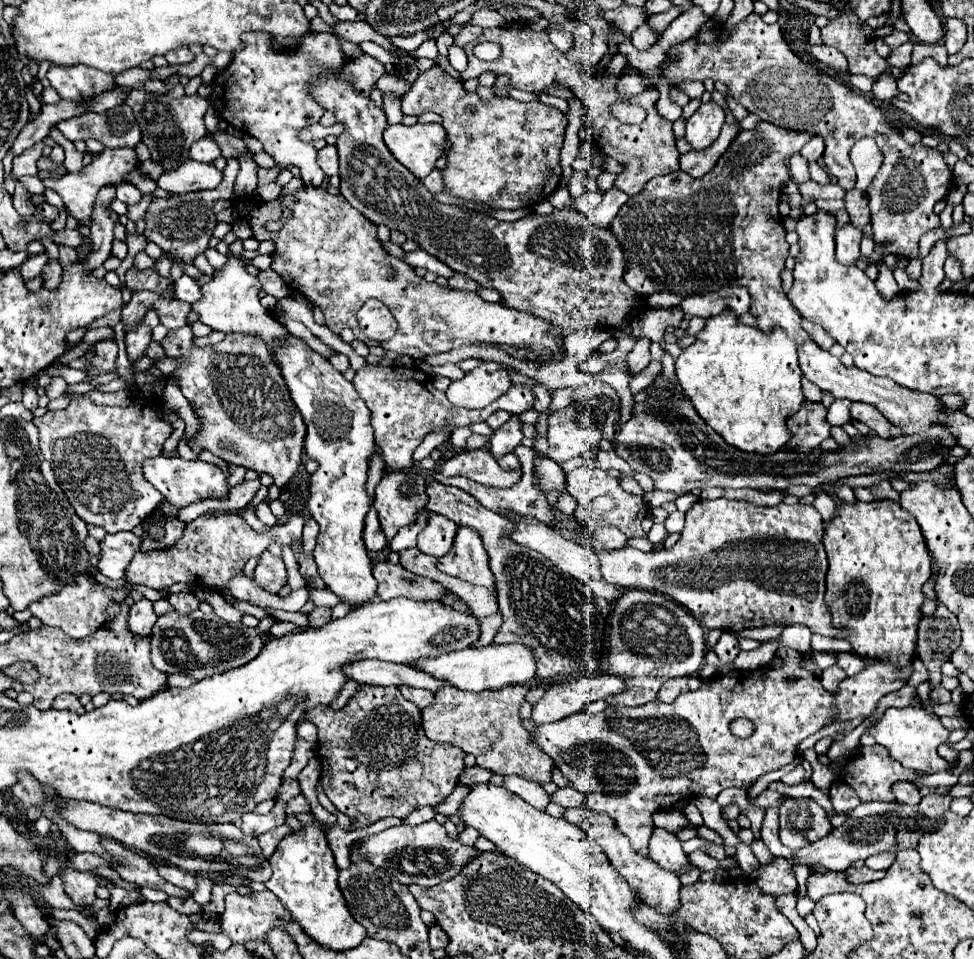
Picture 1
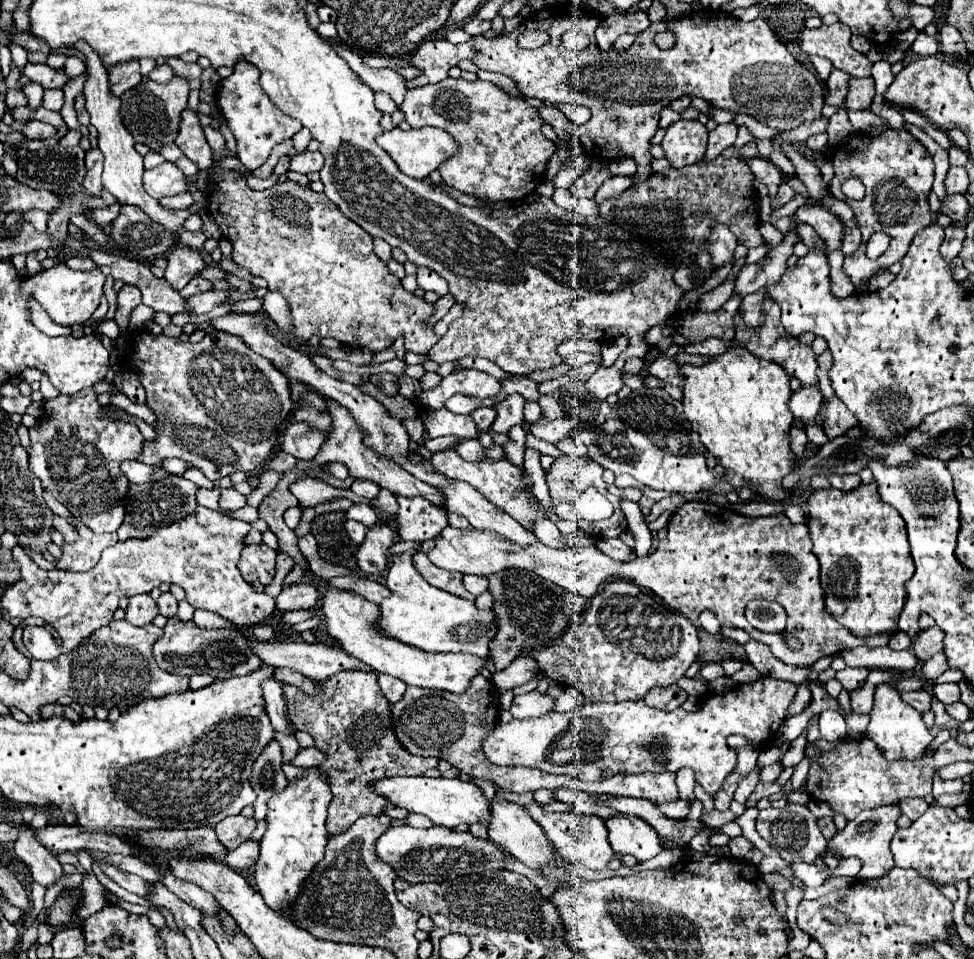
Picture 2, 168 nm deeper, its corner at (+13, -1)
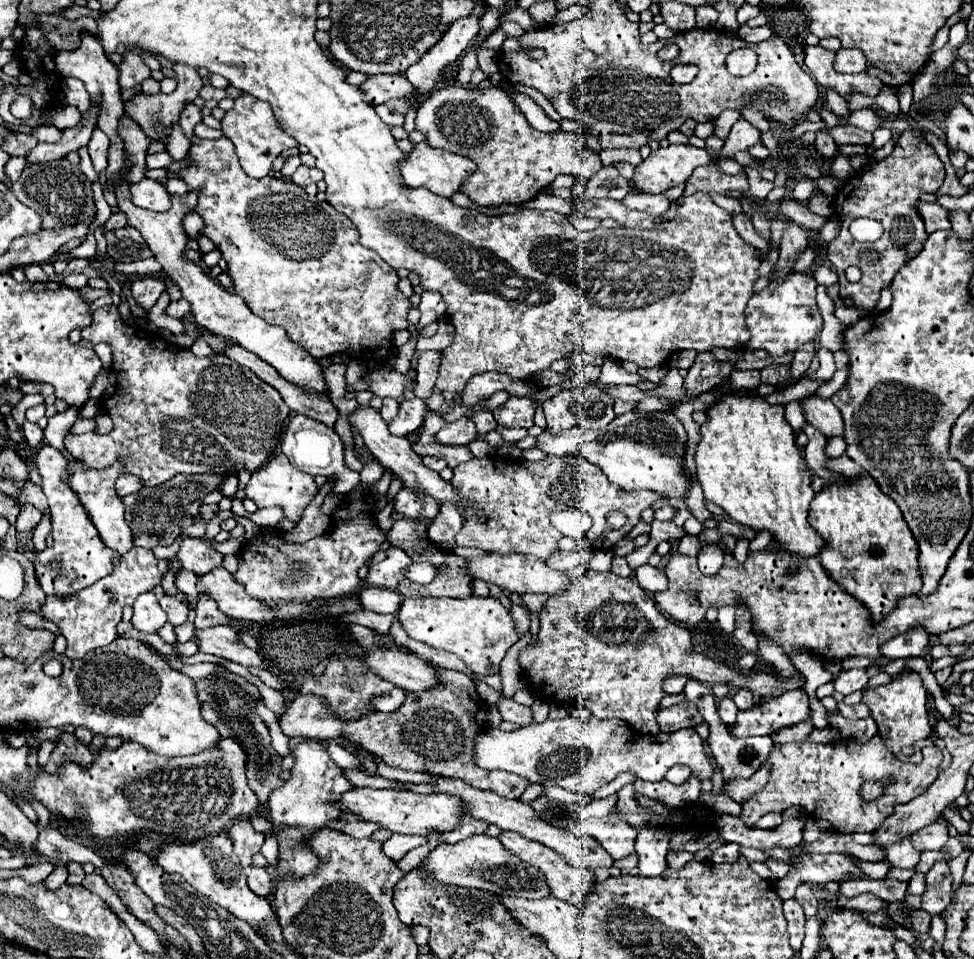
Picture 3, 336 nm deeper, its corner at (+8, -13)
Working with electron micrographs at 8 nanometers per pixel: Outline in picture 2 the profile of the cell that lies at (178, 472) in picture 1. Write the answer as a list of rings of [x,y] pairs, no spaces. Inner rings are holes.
[[[123,461],[121,471],[131,483],[137,483],[137,485],[147,483],[147,481],[163,481],[163,479],[171,477],[171,473],[165,471],[163,467],[143,465],[141,461]]]

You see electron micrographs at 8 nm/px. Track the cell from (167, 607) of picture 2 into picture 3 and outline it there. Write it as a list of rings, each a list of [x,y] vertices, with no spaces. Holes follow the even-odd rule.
[[[164,595],[160,599],[160,607],[164,609],[164,613],[168,615],[168,621],[172,625],[182,625],[186,619],[188,619],[188,605],[182,603],[180,599],[176,597],[170,597],[170,595]]]

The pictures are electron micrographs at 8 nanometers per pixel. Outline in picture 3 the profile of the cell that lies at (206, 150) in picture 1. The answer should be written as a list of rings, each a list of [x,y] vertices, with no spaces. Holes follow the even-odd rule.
[[[164,151],[164,153],[154,153],[154,155],[148,155],[146,157],[146,165],[148,165],[148,169],[166,169],[168,165],[172,163],[172,159],[170,159],[170,155]]]

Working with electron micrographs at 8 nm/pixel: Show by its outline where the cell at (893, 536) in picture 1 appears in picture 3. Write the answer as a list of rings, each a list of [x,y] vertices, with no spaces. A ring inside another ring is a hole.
[[[870,475],[848,477],[848,485],[824,485],[810,503],[808,521],[828,545],[820,553],[820,563],[830,573],[830,577],[840,583],[842,589],[846,589],[852,597],[866,605],[874,621],[880,621],[886,613],[890,613],[902,597],[908,597],[910,593],[918,593],[922,589],[918,571],[918,543],[904,517],[900,517],[898,505],[880,491]]]

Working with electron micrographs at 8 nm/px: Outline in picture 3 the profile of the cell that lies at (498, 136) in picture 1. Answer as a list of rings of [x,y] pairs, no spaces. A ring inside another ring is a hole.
[[[458,85],[440,87],[420,103],[418,115],[416,115],[416,129],[426,135],[426,141],[432,147],[440,147],[440,149],[464,155],[478,165],[476,173],[472,173],[470,179],[466,179],[466,183],[462,185],[462,193],[468,195],[474,203],[484,207],[496,207],[502,203],[512,203],[512,205],[524,203],[536,197],[542,189],[550,187],[550,183],[558,175],[590,179],[602,167],[600,157],[586,147],[582,135],[566,133],[566,131],[540,133],[532,129],[524,113],[518,109],[518,105],[500,87],[490,87],[484,91],[464,89]]]

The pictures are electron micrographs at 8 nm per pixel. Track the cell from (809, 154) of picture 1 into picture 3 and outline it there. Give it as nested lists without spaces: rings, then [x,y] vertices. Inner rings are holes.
[[[820,129],[820,131],[816,131],[816,151],[818,153],[822,153],[824,157],[834,157],[836,155],[836,143],[834,143],[834,139],[830,137],[830,133],[828,133],[828,129]]]

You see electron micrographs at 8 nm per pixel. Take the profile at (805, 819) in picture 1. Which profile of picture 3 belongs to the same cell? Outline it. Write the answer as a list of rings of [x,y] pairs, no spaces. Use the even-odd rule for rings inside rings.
[[[826,853],[826,855],[802,855],[796,859],[796,865],[790,869],[786,879],[776,881],[776,893],[782,899],[792,899],[794,891],[800,883],[824,885],[828,881],[848,881],[848,879],[864,879],[866,875],[852,861],[852,857],[842,853]]]

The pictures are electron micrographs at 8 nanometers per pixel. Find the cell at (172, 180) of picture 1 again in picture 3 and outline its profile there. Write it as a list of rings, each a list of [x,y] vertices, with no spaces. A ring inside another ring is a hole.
[[[144,179],[138,185],[134,183],[130,185],[130,193],[132,193],[132,203],[136,203],[136,207],[140,209],[148,209],[148,211],[170,209],[170,193],[158,181]]]

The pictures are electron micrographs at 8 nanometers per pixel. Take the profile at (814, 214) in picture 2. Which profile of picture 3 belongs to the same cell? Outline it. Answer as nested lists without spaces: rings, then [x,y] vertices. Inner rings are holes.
[[[784,197],[784,199],[780,199],[780,201],[778,201],[778,205],[780,205],[780,213],[782,213],[782,217],[784,217],[784,219],[794,221],[794,223],[798,223],[798,225],[802,225],[802,227],[806,227],[806,229],[818,231],[818,229],[826,223],[826,219],[824,219],[824,217],[820,217],[820,215],[812,213],[806,205],[802,205],[802,203],[794,201],[792,197]]]

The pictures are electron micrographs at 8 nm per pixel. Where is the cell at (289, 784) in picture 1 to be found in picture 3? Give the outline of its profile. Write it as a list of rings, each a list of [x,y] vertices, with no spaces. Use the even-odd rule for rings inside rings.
[[[222,675],[196,679],[196,695],[200,697],[202,717],[210,725],[214,725],[220,731],[222,737],[226,735],[226,737],[232,737],[232,739],[240,741],[240,745],[244,745],[244,751],[248,751],[248,761],[246,761],[248,785],[256,793],[260,803],[264,805],[264,813],[268,813],[268,807],[266,807],[268,795],[270,795],[270,791],[280,787],[284,781],[278,779],[282,757],[272,749],[270,731],[268,731],[266,723],[258,717],[256,709],[254,709],[260,703],[260,699],[248,695],[236,681],[228,681]]]

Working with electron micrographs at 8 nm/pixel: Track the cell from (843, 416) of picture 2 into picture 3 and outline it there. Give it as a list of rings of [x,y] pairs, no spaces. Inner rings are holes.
[[[808,395],[800,401],[806,421],[820,429],[826,437],[842,435],[844,433],[844,421],[840,411],[830,399],[820,399],[818,395]]]

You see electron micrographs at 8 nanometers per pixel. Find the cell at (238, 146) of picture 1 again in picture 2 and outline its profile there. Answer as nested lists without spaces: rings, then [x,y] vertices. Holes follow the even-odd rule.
[[[185,109],[181,119],[183,121],[181,121],[181,129],[175,143],[185,153],[185,157],[189,157],[199,169],[209,169],[213,165],[213,153],[199,125],[197,115],[191,109]]]

